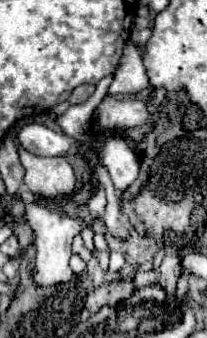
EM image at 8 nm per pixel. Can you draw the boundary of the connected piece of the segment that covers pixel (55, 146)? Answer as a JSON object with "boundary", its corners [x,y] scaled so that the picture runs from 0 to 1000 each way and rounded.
{"boundary":[[[169,361],[159,367],[121,367],[92,385],[82,414],[92,414],[101,438],[121,438],[130,450],[150,450],[169,462],[324,456],[324,447],[362,426],[348,408],[275,396],[246,379],[169,367]]]}

